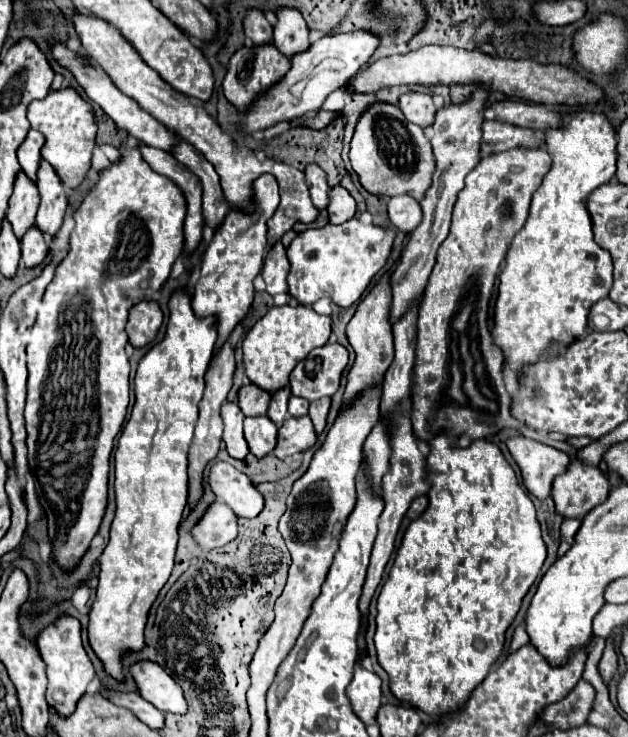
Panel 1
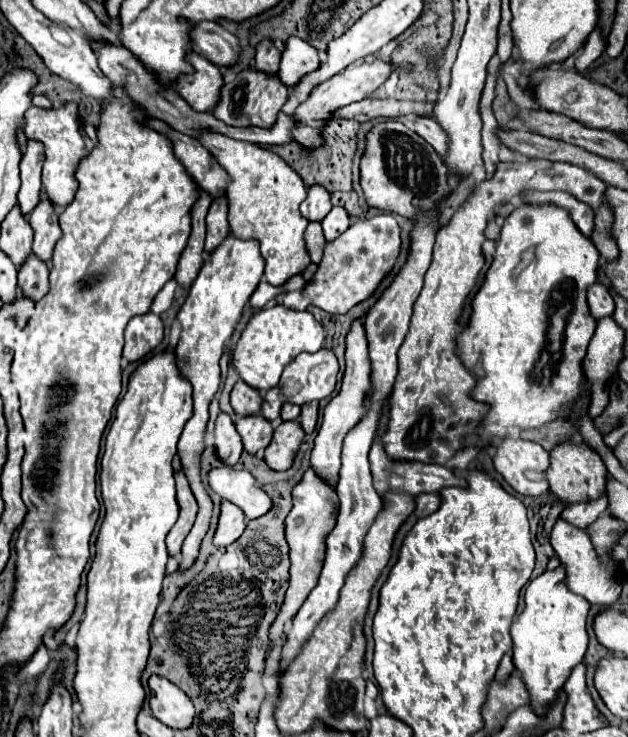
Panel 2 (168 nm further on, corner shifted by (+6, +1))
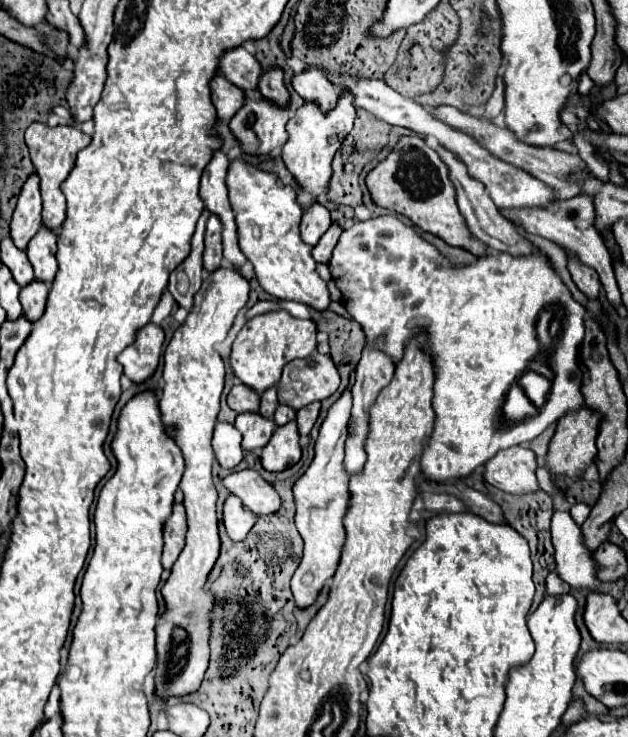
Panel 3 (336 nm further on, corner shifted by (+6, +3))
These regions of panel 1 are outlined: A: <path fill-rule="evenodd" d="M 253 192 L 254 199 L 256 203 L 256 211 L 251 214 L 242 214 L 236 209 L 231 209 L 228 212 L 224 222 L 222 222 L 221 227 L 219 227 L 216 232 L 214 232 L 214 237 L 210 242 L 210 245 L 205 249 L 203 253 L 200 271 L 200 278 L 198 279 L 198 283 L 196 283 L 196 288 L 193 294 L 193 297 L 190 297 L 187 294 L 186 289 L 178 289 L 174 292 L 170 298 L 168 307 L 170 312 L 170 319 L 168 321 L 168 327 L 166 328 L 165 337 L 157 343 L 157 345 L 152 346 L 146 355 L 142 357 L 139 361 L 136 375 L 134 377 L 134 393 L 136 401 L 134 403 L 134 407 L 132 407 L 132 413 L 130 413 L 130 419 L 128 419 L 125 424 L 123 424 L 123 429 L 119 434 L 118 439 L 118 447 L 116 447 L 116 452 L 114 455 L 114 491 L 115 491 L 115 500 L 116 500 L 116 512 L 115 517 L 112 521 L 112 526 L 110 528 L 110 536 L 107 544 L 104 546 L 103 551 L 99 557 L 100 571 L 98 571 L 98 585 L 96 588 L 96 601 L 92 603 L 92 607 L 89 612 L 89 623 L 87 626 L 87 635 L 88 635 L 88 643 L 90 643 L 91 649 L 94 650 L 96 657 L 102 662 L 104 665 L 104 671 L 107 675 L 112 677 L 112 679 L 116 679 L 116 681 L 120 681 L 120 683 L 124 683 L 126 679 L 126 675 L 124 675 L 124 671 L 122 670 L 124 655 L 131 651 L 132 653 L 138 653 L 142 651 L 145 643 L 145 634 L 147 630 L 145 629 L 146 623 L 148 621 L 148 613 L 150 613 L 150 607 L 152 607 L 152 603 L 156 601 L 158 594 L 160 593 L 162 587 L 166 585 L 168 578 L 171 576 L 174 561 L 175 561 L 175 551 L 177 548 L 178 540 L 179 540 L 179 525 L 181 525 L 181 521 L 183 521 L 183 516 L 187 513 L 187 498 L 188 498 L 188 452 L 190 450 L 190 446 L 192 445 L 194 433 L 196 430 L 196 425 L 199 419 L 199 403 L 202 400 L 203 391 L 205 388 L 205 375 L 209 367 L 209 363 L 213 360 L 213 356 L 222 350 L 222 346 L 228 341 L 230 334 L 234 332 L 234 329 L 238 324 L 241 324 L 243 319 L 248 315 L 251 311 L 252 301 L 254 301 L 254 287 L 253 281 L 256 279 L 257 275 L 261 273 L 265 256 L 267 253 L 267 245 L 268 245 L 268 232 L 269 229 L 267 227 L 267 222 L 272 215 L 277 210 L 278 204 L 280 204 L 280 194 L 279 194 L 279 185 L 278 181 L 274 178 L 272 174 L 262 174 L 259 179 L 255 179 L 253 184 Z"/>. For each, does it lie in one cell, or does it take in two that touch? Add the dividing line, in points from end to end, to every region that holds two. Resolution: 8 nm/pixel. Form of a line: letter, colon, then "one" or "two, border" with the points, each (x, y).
A: two, border (192, 297), (192, 312), (199, 317), (211, 316), (215, 321), (214, 354)

